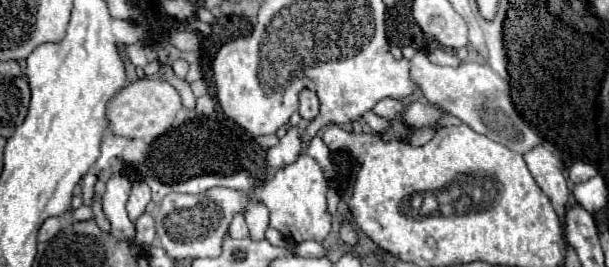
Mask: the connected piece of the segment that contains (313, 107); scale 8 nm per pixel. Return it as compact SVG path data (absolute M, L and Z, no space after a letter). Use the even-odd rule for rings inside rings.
M303 90L299 94L299 114L305 120L313 120L319 114L319 98L311 90Z

